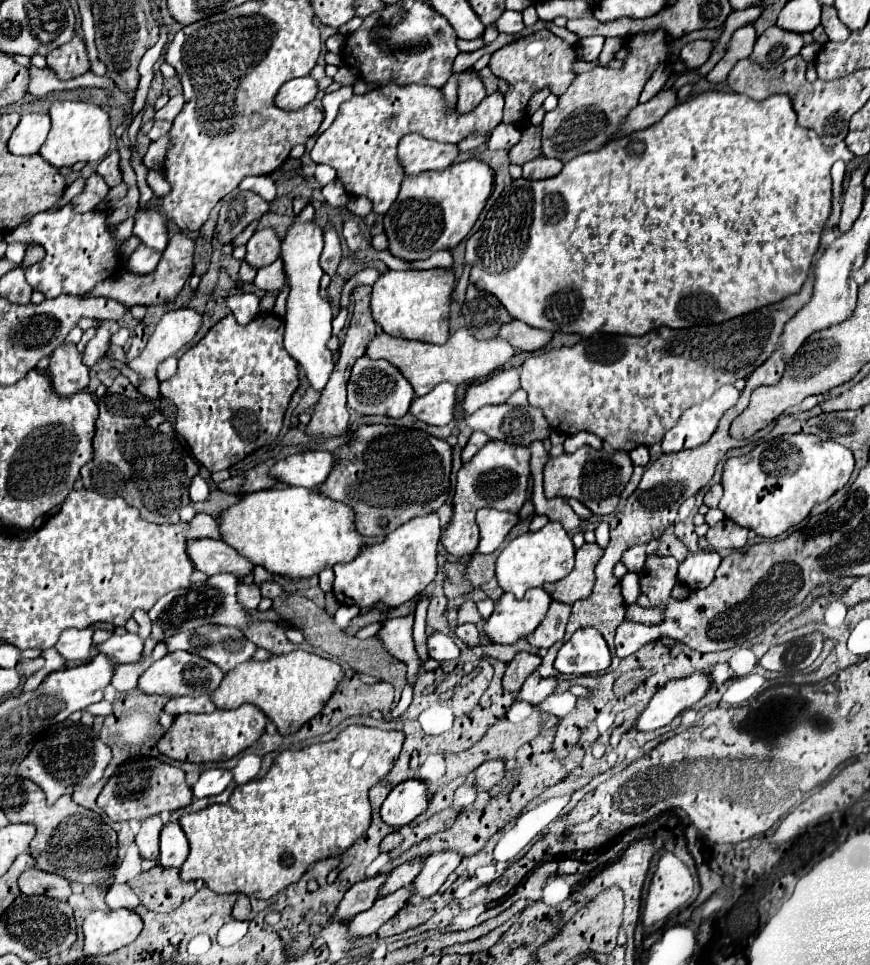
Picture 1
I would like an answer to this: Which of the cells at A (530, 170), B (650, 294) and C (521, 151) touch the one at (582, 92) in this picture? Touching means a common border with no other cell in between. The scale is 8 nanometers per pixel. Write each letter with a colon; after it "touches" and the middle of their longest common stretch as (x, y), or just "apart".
A: touches (553, 158)
B: touches (589, 151)
C: touches (540, 140)

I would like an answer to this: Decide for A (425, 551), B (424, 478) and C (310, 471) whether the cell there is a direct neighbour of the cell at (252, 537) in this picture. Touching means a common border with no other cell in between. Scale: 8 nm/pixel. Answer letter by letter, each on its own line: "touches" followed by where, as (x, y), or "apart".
A: touches (351, 561)
B: touches (344, 503)
C: touches (302, 486)

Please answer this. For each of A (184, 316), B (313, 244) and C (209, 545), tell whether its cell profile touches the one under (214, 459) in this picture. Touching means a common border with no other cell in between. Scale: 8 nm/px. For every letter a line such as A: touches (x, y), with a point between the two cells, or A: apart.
A: touches (159, 389)
B: touches (285, 347)
C: apart

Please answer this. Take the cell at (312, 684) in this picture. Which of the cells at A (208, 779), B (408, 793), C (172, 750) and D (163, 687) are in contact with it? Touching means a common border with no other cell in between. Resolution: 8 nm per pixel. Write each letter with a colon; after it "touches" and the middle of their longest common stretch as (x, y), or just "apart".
A: apart
B: apart
C: touches (244, 704)
D: touches (218, 686)

